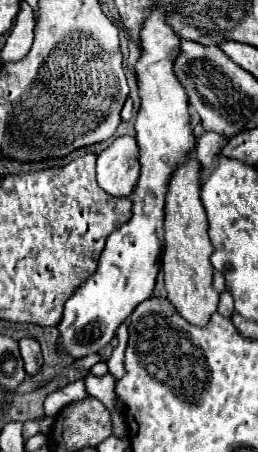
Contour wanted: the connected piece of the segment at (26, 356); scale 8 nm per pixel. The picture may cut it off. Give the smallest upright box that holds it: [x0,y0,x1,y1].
[19,338,43,376]

